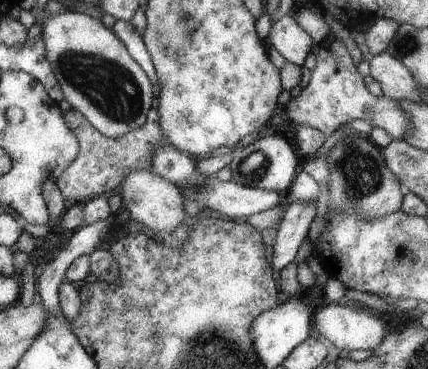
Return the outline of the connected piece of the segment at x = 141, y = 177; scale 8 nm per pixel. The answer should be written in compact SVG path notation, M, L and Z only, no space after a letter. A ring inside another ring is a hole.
M152 170L127 173L120 183L120 194L133 222L141 224L143 228L153 230L155 233L166 230L172 234L176 230L176 226L180 222L184 222L184 218L186 218L184 198L176 184L166 180L165 177L158 176Z

